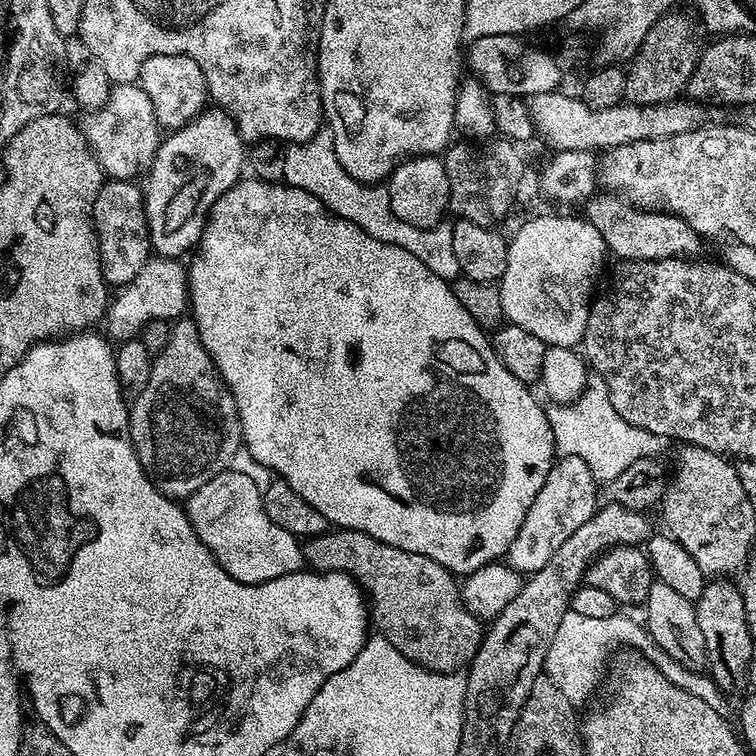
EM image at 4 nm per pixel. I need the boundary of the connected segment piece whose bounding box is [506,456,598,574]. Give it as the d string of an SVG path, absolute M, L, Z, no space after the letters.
M566 456L557 459L551 470L546 474L546 482L542 490L530 502L530 510L526 510L526 518L522 518L522 526L508 547L506 563L521 574L531 574L542 570L550 558L554 558L554 550L582 526L596 512L598 501L598 482L592 476L592 471L584 465L582 458Z

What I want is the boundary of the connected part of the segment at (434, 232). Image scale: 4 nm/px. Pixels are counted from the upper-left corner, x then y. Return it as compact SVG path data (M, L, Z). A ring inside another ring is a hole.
M321 126L314 134L314 138L310 138L305 144L289 143L284 152L284 158L285 174L283 183L288 184L291 188L306 190L306 194L314 194L314 198L321 200L334 215L341 216L346 222L354 222L354 226L366 230L366 234L370 234L370 238L378 238L378 242L402 246L402 250L414 254L414 258L418 258L418 262L430 266L430 270L434 270L434 274L438 274L438 278L452 282L460 276L458 257L454 254L452 224L441 222L433 228L419 228L418 226L410 226L410 222L402 222L402 218L398 218L390 210L387 187L363 184L354 178L350 178L350 174L346 174L346 170L342 170L342 162L338 162L338 154L334 154L334 134L329 128Z

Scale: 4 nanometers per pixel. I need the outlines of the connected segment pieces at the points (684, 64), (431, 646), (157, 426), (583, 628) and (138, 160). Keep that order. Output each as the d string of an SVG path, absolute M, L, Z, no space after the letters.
M673 10L663 16L661 20L646 34L646 38L640 49L636 52L635 56L632 57L630 63L626 68L626 94L624 95L625 101L629 104L667 104L669 100L675 100L677 98L683 97L688 91L688 83L690 78L694 74L696 69L696 63L700 60L700 54L702 51L702 43L700 44L700 32L701 29L691 24L684 16L679 16L679 11Z
M349 528L311 537L303 549L309 569L344 572L356 579L366 593L375 631L384 636L394 650L432 672L460 672L471 665L484 638L485 625L481 617L464 606L457 577L434 562L434 558L378 542L378 538L370 538L370 534Z
M180 318L171 325L172 337L166 342L166 350L152 362L150 382L141 392L135 393L128 414L128 436L132 439L138 462L152 484L163 496L187 498L198 491L210 478L229 471L234 452L242 447L240 415L232 397L213 364L210 354L202 346L195 323Z
M569 611L558 626L558 634L554 634L554 642L550 642L550 650L544 659L543 675L556 683L558 690L566 694L573 706L581 706L591 698L600 679L603 676L605 679L610 657L617 651L615 648L619 644L629 644L632 647L629 649L640 650L649 640L648 632L641 625L639 628L628 616L615 614L608 618L584 618L581 614Z
M139 83L118 84L111 89L108 100L102 108L87 113L82 131L84 140L95 154L105 177L113 180L137 179L136 175L147 173L158 159L162 148L162 129L156 121L154 106L141 90Z

